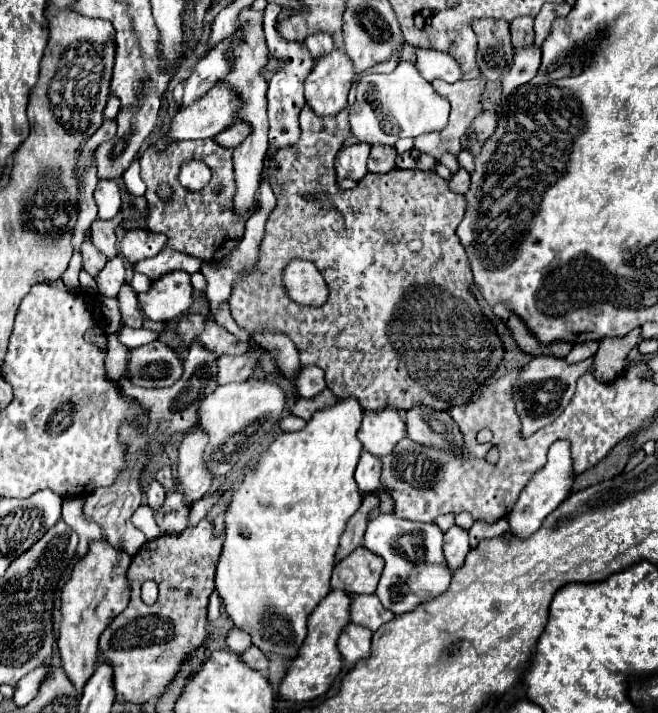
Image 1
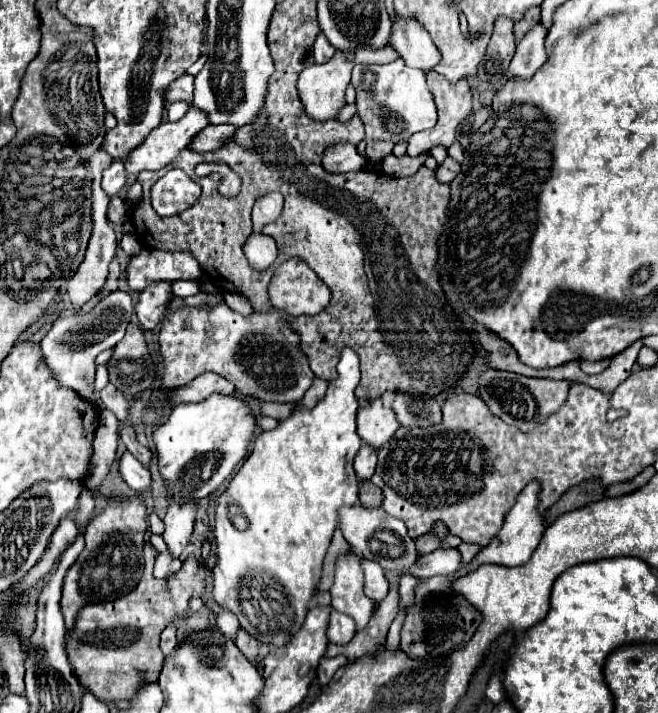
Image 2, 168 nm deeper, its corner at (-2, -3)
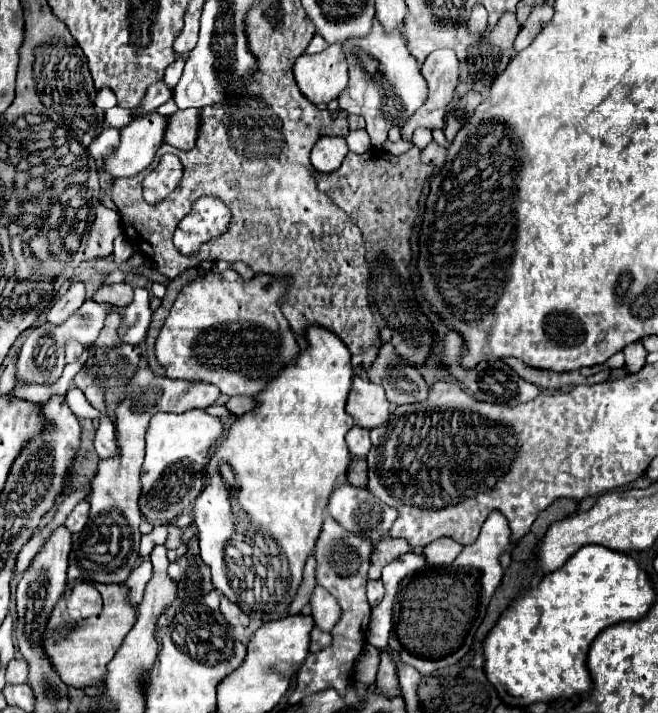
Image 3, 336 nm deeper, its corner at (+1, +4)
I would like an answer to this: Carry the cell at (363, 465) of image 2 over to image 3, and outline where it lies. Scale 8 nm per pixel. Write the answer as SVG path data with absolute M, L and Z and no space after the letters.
M353 427L349 433L347 433L347 445L349 445L349 451L353 457L365 457L367 455L367 449L371 449L371 439L369 439L369 431L363 429L363 427Z

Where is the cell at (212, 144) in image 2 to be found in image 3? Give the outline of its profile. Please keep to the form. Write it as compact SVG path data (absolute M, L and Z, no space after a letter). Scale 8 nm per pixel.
M179 109L167 119L163 141L177 149L191 149L195 145L195 129L199 127L199 109Z

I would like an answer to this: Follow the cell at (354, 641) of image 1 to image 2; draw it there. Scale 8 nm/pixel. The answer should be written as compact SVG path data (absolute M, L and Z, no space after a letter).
M332 610L332 616L330 616L330 628L328 628L328 640L332 644L348 644L356 634L356 624L350 616L342 614L342 612L336 612Z

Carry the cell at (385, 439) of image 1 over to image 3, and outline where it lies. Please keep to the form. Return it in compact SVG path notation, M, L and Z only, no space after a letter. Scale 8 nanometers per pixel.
M355 375L347 397L347 413L355 419L357 425L363 425L363 429L373 429L375 425L387 421L391 403L387 401L381 385Z

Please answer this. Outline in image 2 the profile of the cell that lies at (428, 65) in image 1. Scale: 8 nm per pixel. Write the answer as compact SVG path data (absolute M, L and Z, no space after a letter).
M400 20L392 26L390 44L398 50L402 60L422 72L432 72L440 64L440 52L432 38L414 20Z

